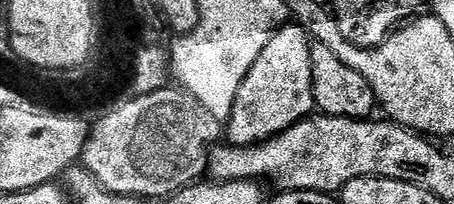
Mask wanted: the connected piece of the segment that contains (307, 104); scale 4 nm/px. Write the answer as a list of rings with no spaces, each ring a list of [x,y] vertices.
[[[285,23],[266,43],[254,67],[238,87],[234,107],[226,122],[229,145],[259,145],[274,135],[294,127],[313,112],[316,100],[312,86],[312,47],[308,32],[295,23]]]

